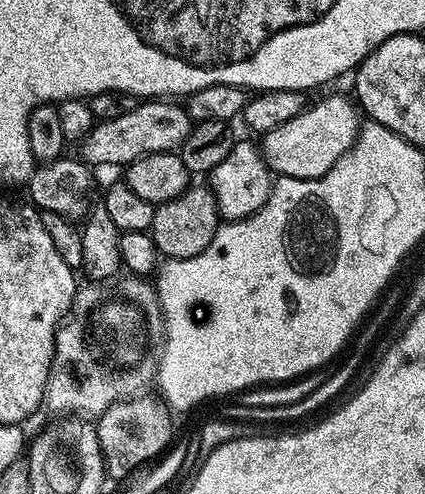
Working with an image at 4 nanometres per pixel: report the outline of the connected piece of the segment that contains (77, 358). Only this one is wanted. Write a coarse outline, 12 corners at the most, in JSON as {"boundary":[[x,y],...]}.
{"boundary":[[149,278],[79,286],[45,406],[97,417],[155,386],[166,320]]}

